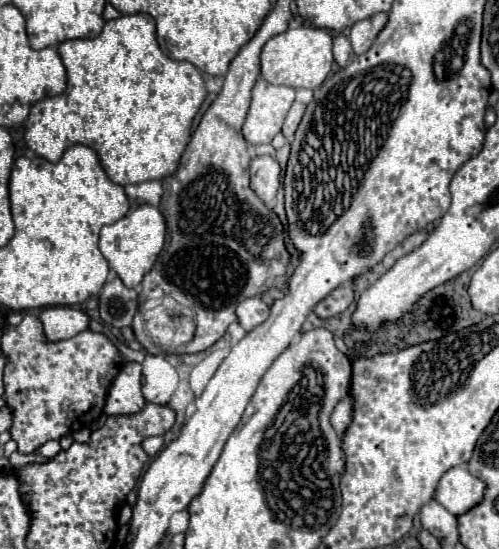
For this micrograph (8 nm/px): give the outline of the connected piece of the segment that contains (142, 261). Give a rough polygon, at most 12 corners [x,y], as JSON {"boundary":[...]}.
{"boundary":[[154,205],[104,225],[98,247],[126,287],[138,287],[166,239]]}

